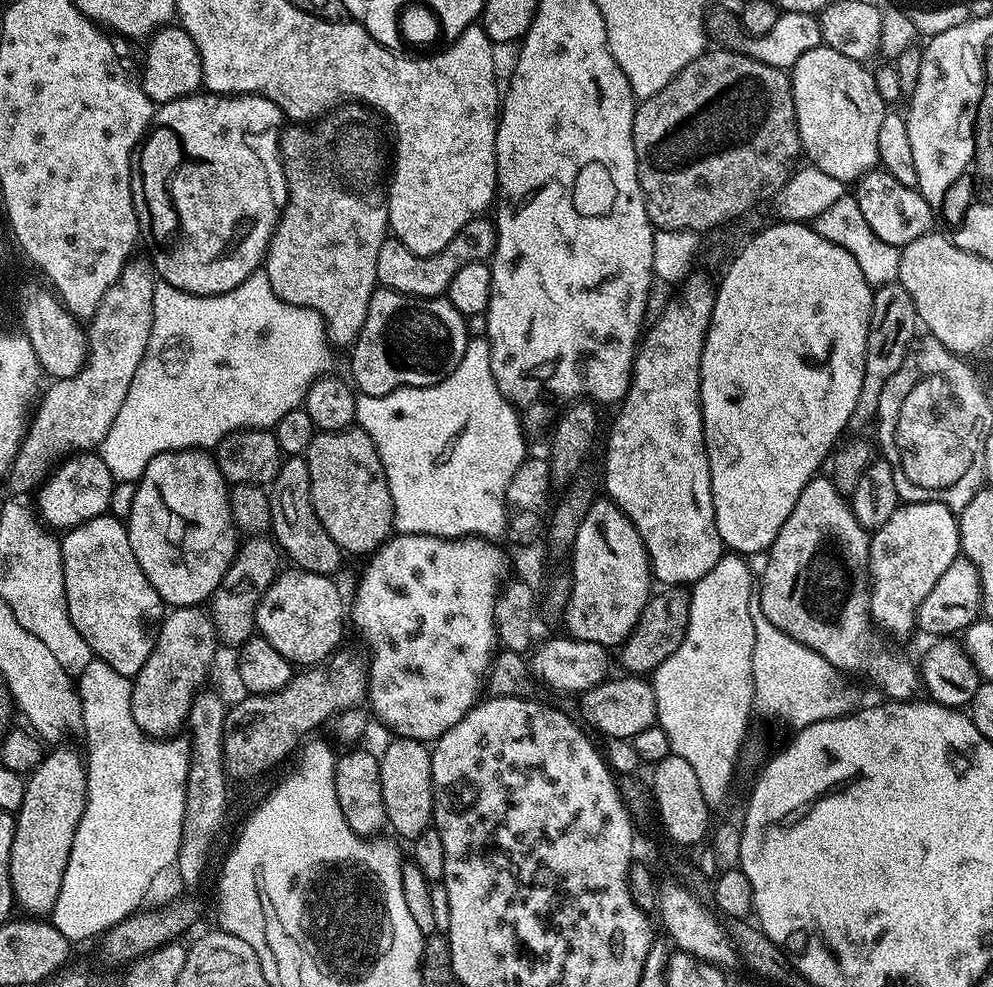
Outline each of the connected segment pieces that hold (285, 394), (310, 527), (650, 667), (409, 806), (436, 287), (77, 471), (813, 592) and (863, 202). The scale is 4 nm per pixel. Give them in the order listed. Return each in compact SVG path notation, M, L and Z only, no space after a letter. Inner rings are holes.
M262 270L250 274L250 278L242 281L234 290L223 292L221 296L195 296L169 284L156 282L153 286L153 318L148 349L134 373L126 398L123 399L118 411L120 416L120 482L139 481L148 463L163 452L212 450L219 444L222 437L229 436L240 428L275 429L278 418L282 418L282 414L290 414L290 410L303 405L304 395L308 393L312 381L325 371L324 363L327 362L328 356L324 353L324 348L326 349L324 320L314 310L299 308L290 302L282 302L282 298L274 294L270 286L270 278Z
M290 456L280 461L280 469L270 485L270 514L272 515L271 535L281 553L293 560L302 572L313 572L332 576L340 568L342 549L326 534L326 526L318 522L314 502L310 494L310 466L304 456Z
M668 586L655 594L649 595L646 606L634 626L634 630L619 645L620 664L628 674L651 674L655 672L678 646L682 646L682 638L686 638L686 626L690 618L689 593L680 586Z
M392 738L379 753L382 774L382 802L386 806L387 827L393 828L408 842L432 824L434 786L432 785L432 753L427 743L419 740Z
M477 218L468 223L457 236L450 238L442 250L429 256L416 256L400 240L387 238L379 247L378 274L379 287L392 288L404 296L440 298L447 293L450 278L462 270L462 266L487 261L496 248L496 225L491 219Z
M81 451L79 454L72 454L61 459L51 469L50 475L39 485L38 491L35 493L37 496L34 508L39 519L49 529L77 528L87 520L108 512L113 487L114 481L111 472L107 469L107 464L103 461L102 456L93 454L91 451Z
M818 474L808 483L806 490L798 494L798 502L794 502L794 510L786 522L782 522L782 530L778 530L778 538L774 538L772 547L766 553L768 561L764 564L764 573L758 576L758 595L762 614L778 626L778 630L794 638L799 644L814 649L830 666L840 669L845 674L857 672L865 676L880 692L885 692L889 701L911 701L917 695L918 668L908 656L895 652L890 645L884 644L885 637L872 618L872 572L868 568L870 562L869 529L860 524L849 497L836 489L836 483L827 475Z
M883 170L865 173L854 184L854 197L867 225L883 242L888 242L901 249L914 242L914 238L922 238L933 227L934 210L926 202L926 198L916 188L902 186L898 178Z

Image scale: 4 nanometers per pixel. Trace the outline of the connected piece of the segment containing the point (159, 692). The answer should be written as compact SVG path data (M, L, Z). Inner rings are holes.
M173 607L165 615L158 625L154 650L150 650L150 658L146 658L146 666L142 666L142 670L138 670L138 674L132 680L132 713L141 733L166 738L177 733L174 731L178 728L185 727L192 700L196 697L200 686L198 684L203 680L204 675L206 677L209 675L217 647L216 622L212 619L211 611L207 607Z

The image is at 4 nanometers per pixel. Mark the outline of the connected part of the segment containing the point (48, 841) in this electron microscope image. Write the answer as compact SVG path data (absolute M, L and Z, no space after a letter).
M56 748L53 752L49 751L44 759L32 769L30 775L27 777L24 785L24 797L22 798L22 806L20 811L15 813L14 819L16 822L16 829L14 830L14 842L10 846L10 882L12 883L12 894L17 905L20 904L25 908L25 913L31 914L33 917L40 918L45 914L51 913L54 902L58 902L58 890L62 890L62 874L66 874L66 862L70 862L70 850L74 846L74 834L78 830L78 822L84 813L86 806L86 798L88 797L88 769L86 767L86 760L83 755L80 756L72 748Z

